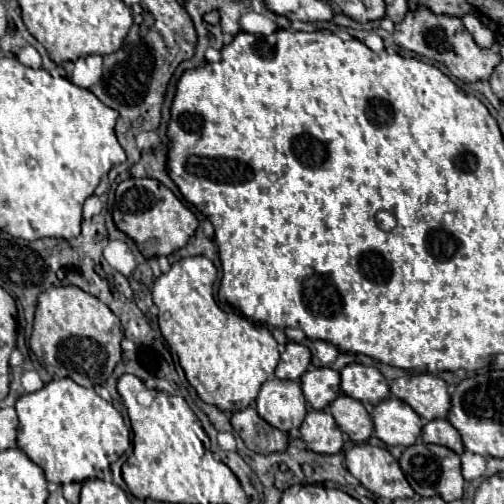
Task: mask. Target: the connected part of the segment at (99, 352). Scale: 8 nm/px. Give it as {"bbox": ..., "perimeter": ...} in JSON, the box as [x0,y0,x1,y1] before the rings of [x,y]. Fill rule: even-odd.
{"bbox":[31,287,123,387],"perimeter":[[[51,287],[35,311],[31,351],[53,377],[69,377],[83,387],[105,385],[121,361],[123,327],[113,311],[79,287]]]}

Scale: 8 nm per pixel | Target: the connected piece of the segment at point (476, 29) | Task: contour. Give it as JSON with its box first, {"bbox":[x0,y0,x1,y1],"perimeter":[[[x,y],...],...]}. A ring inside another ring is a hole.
{"bbox":[461,15,495,49],"perimeter":[[[463,15],[461,19],[463,19],[467,31],[473,35],[473,39],[475,39],[475,43],[477,43],[479,47],[489,49],[489,47],[495,45],[495,35],[493,35],[493,31],[491,31],[489,27],[485,27],[475,15]]]}

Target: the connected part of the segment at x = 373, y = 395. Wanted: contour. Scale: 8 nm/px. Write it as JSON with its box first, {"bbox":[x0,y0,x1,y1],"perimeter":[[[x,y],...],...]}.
{"bbox":[341,363,389,405],"perimeter":[[[349,363],[341,371],[341,389],[365,405],[377,405],[389,395],[387,379],[375,367],[359,363]]]}

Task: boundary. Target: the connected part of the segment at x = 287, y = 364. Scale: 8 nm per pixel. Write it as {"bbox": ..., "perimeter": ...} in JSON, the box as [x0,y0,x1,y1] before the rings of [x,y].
{"bbox":[275,341,311,381],"perimeter":[[[295,341],[287,343],[285,353],[281,355],[281,361],[275,369],[275,375],[279,379],[291,379],[291,381],[299,381],[299,377],[307,371],[311,363],[311,351]]]}

